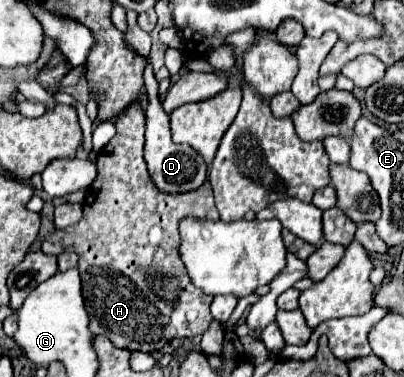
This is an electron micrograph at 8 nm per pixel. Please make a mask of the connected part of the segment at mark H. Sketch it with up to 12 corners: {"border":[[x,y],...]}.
{"border":[[135,102],[97,156],[83,218],[41,250],[79,256],[91,330],[131,352],[201,336],[211,296],[179,222],[211,184],[163,194]]}

